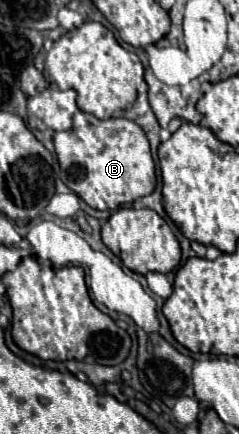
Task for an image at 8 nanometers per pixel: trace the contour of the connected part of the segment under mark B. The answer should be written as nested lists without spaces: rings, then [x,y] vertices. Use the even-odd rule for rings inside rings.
[[[77,111],[73,115],[73,127],[69,131],[55,133],[53,141],[55,141],[57,161],[59,161],[59,167],[61,167],[61,181],[93,209],[99,209],[99,211],[119,209],[125,203],[133,203],[135,199],[151,195],[155,185],[157,185],[155,163],[153,163],[153,157],[151,157],[149,141],[145,137],[145,131],[135,121],[129,121],[125,117],[97,119],[91,113]]]

